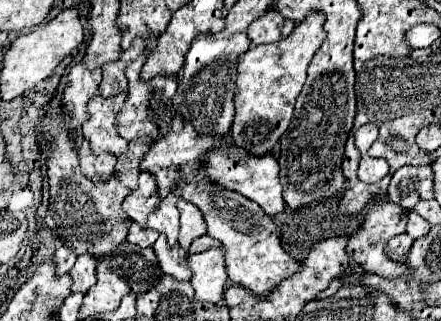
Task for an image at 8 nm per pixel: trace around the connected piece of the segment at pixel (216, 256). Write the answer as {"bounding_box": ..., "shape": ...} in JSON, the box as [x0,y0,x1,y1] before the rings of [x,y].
{"bounding_box":[187,249,227,303],"shape":[[[207,249],[203,253],[189,253],[187,265],[193,271],[191,285],[195,297],[207,303],[219,303],[227,287],[227,273],[223,265],[223,249]]]}

